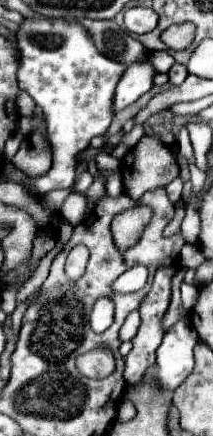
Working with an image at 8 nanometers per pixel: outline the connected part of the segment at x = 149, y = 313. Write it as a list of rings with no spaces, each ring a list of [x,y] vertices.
[[[159,267],[151,285],[151,291],[147,293],[147,297],[143,299],[139,313],[141,313],[141,327],[137,331],[137,335],[133,337],[133,349],[129,351],[129,355],[125,357],[125,381],[135,385],[143,379],[143,373],[147,371],[149,365],[155,363],[155,349],[159,347],[159,341],[163,339],[163,327],[161,327],[161,319],[169,307],[169,299],[171,299],[171,277],[175,275],[173,267]]]

